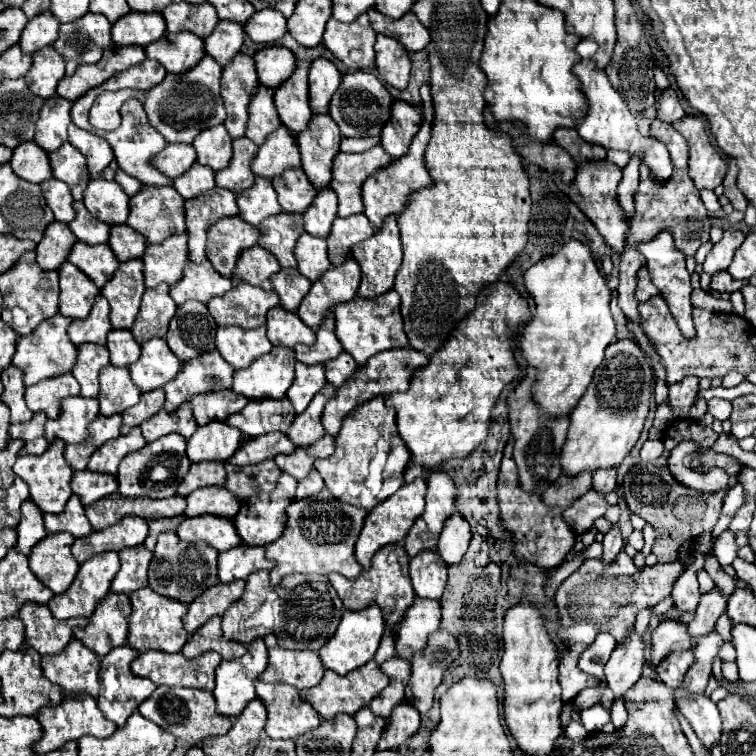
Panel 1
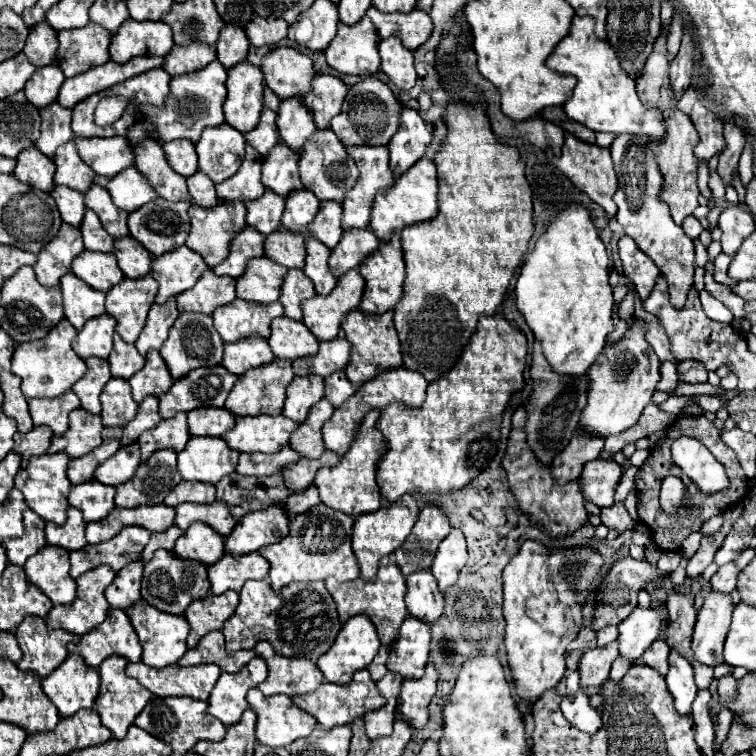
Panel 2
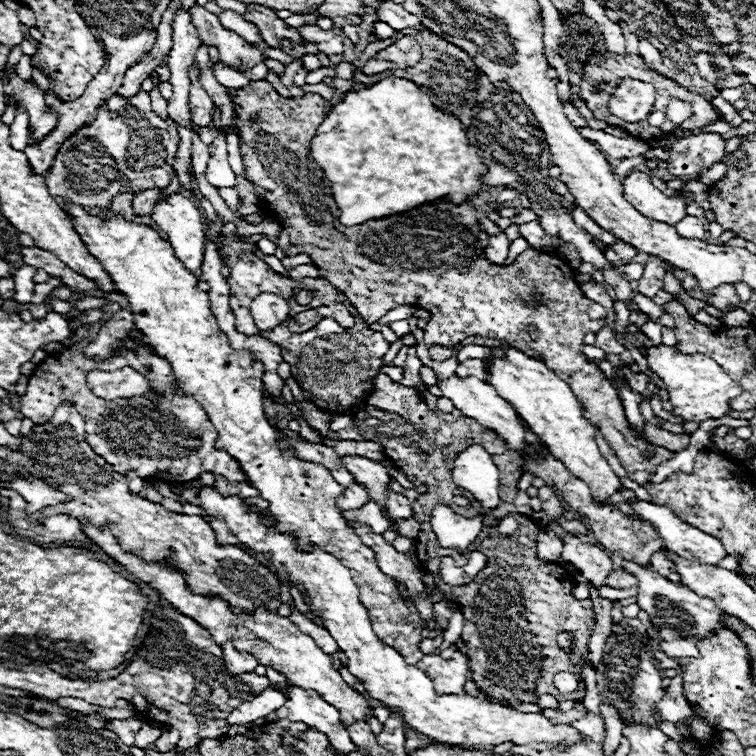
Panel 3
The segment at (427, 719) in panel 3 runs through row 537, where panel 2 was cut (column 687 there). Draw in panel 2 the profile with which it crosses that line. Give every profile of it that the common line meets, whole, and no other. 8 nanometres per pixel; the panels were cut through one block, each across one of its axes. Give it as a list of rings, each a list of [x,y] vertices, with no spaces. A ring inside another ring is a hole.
[[[632,134],[616,136],[616,140],[610,146],[610,152],[612,152],[616,176],[620,180],[618,190],[614,194],[614,202],[618,206],[616,220],[624,226],[626,236],[634,238],[638,248],[654,260],[654,264],[668,280],[670,302],[676,308],[682,308],[694,276],[694,244],[686,236],[684,228],[672,220],[668,204],[660,200],[664,178],[656,164],[656,154],[650,150],[644,136],[632,136]]]

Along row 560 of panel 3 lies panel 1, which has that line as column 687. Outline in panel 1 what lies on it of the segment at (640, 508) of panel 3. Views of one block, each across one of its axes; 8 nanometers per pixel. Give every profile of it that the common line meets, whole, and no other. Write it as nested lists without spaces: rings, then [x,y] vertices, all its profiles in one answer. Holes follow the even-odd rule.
[[[698,696],[696,700],[678,700],[678,708],[692,724],[704,748],[710,752],[722,736],[722,722],[716,704],[706,696]]]

